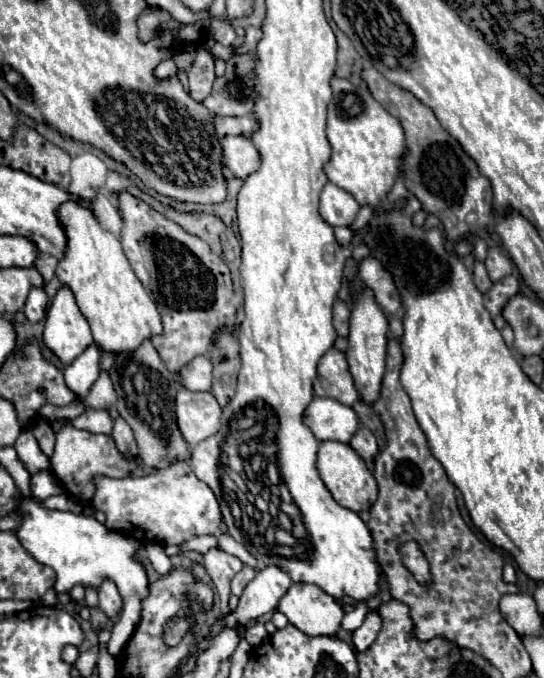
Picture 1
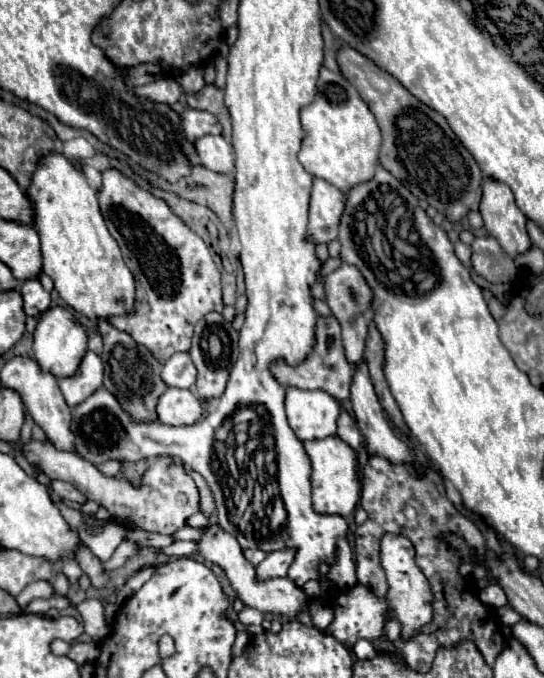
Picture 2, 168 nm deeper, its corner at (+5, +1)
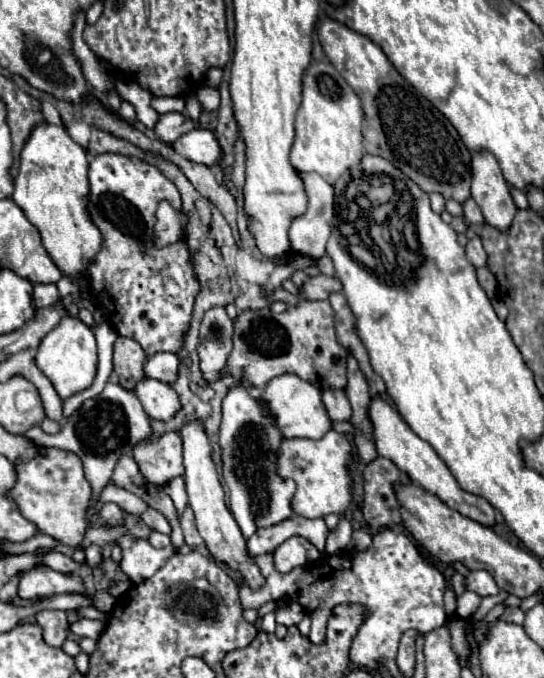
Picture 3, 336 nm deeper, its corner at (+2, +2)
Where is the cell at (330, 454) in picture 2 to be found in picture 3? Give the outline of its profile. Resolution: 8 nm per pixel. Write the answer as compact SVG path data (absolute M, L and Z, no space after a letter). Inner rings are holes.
M328 431L322 439L284 439L280 445L280 455L276 461L276 473L282 479L294 479L296 493L292 497L292 509L296 515L316 519L330 513L342 515L350 505L348 489L348 457L354 445L336 431Z

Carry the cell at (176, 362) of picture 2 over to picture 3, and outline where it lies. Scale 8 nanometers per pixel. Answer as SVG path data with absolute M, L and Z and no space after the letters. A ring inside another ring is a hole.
M156 353L146 359L144 373L150 379L158 379L162 383L174 383L178 377L180 359L174 353Z

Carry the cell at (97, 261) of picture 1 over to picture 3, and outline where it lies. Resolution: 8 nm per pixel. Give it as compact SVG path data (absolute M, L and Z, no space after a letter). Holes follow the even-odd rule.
M38 123L20 151L16 189L12 199L30 223L40 229L42 243L54 263L68 277L86 275L88 263L102 247L102 237L86 211L88 195L88 155L66 131L64 125Z

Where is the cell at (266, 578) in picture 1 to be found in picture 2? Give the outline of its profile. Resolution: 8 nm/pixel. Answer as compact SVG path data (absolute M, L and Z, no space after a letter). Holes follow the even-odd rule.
M277 550L267 554L267 558L257 566L259 578L275 578L287 576L287 570L293 562L293 550Z

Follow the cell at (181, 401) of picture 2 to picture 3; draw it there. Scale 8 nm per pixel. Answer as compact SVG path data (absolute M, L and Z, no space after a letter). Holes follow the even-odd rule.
M144 377L136 385L136 395L152 419L168 421L180 409L180 401L178 401L174 387L162 383L162 381L154 381L154 379Z

